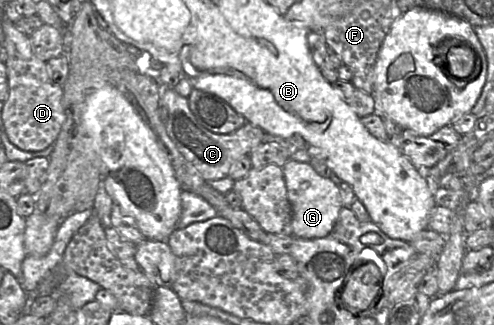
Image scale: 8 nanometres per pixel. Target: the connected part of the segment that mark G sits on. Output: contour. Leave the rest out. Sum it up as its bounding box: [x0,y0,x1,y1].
[282,159,342,239]

